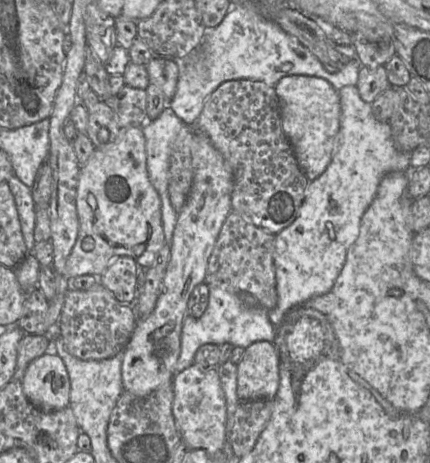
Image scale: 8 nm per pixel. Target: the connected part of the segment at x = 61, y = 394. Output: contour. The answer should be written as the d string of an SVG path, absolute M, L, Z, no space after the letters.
M49 351L29 364L22 388L27 399L43 412L69 407L70 379L64 361L55 351Z

